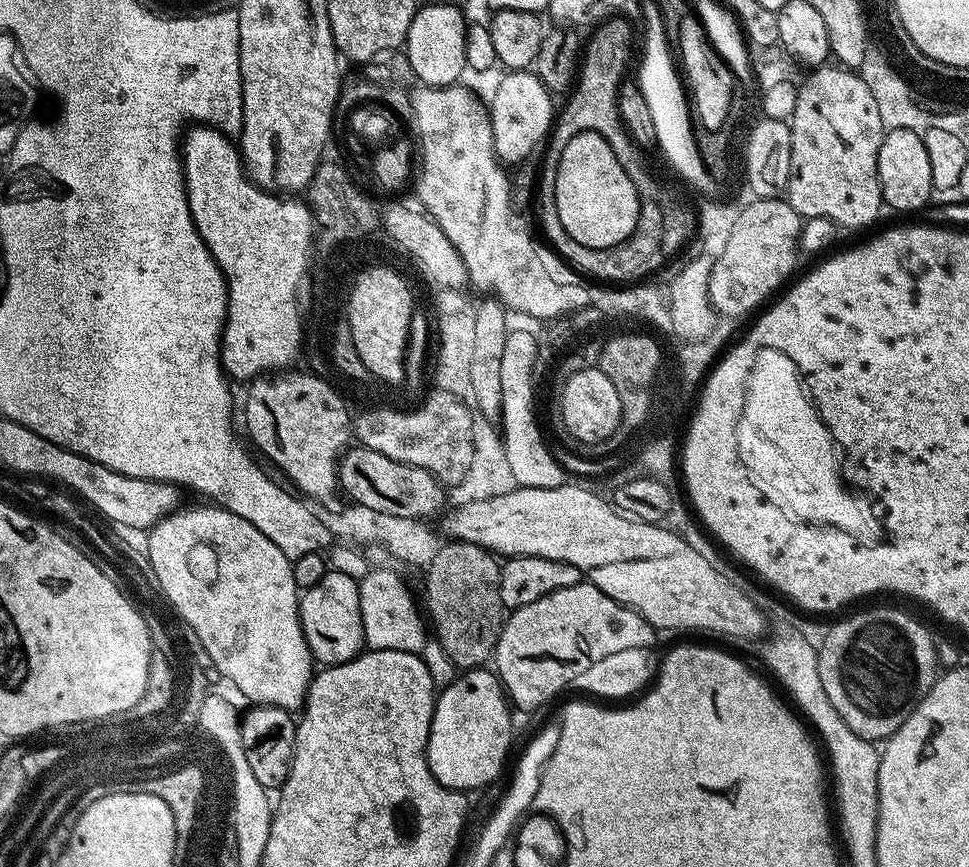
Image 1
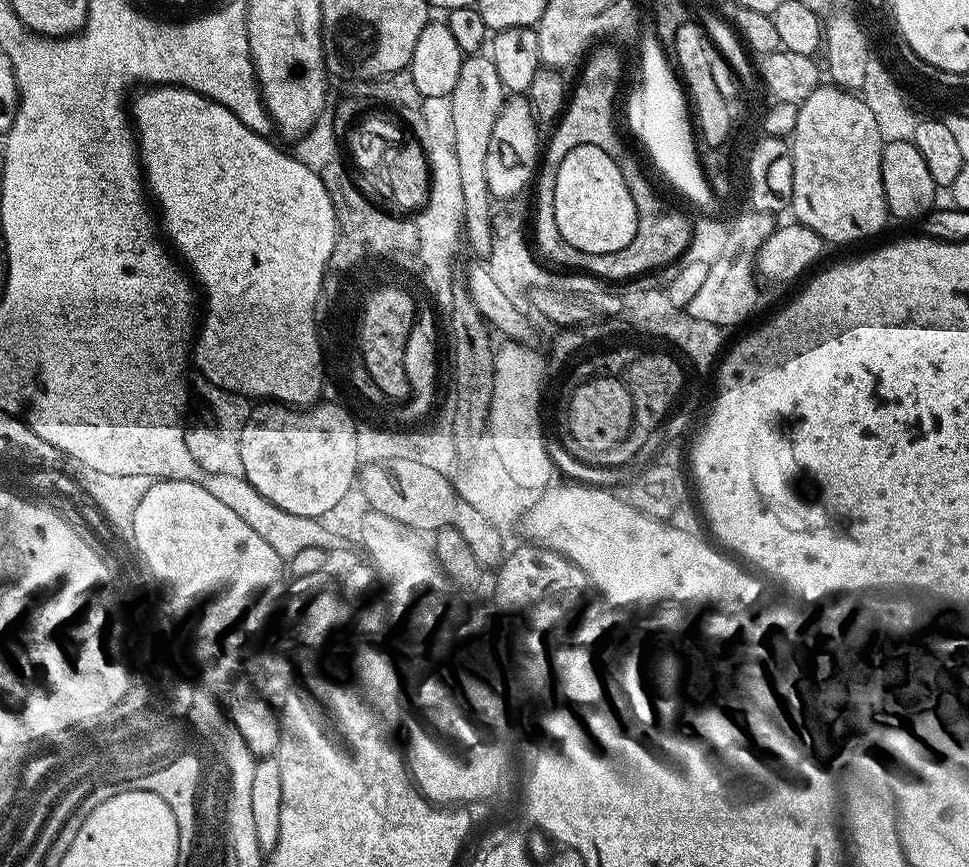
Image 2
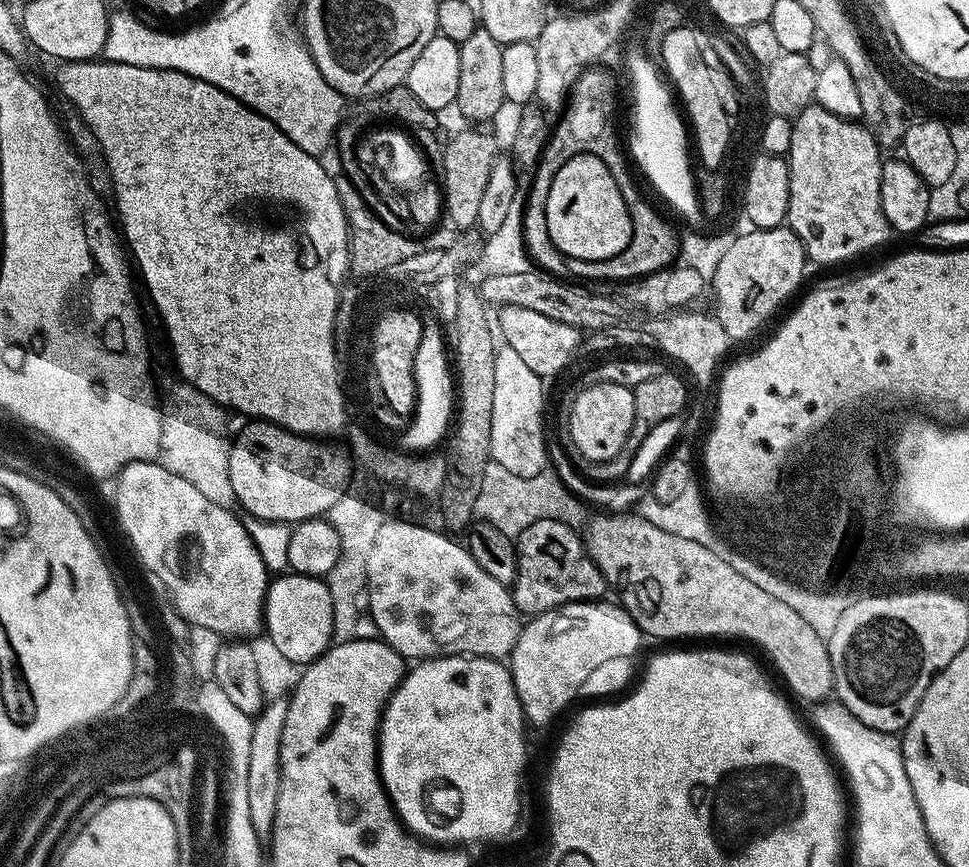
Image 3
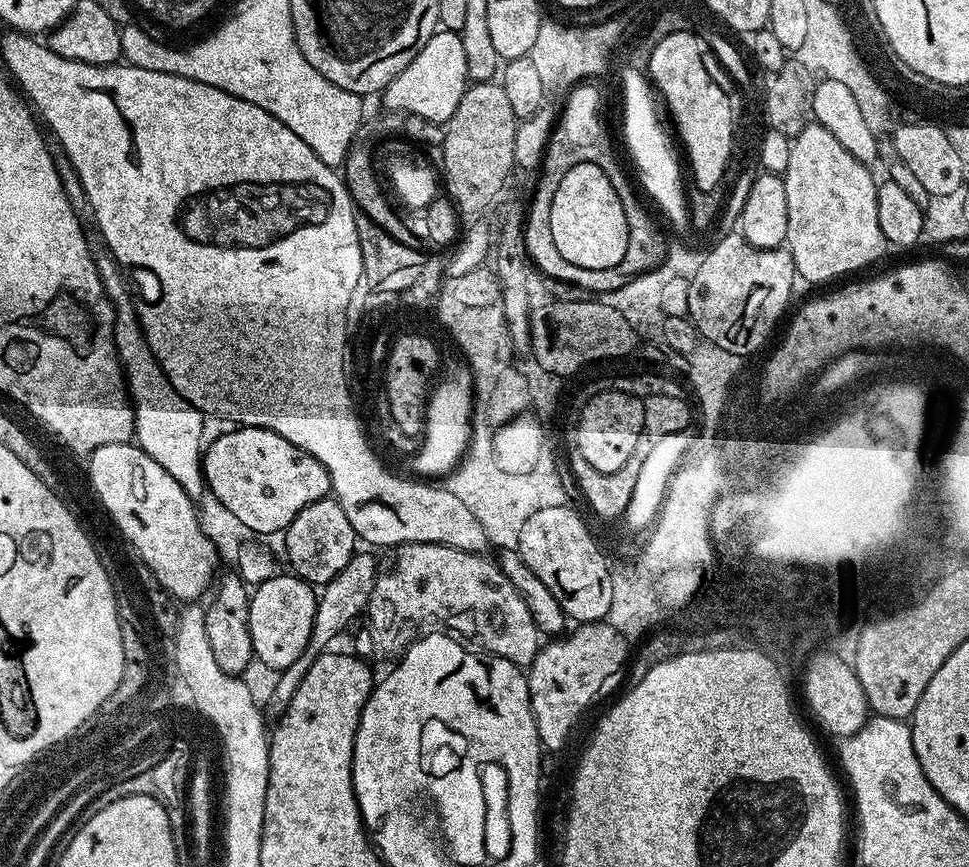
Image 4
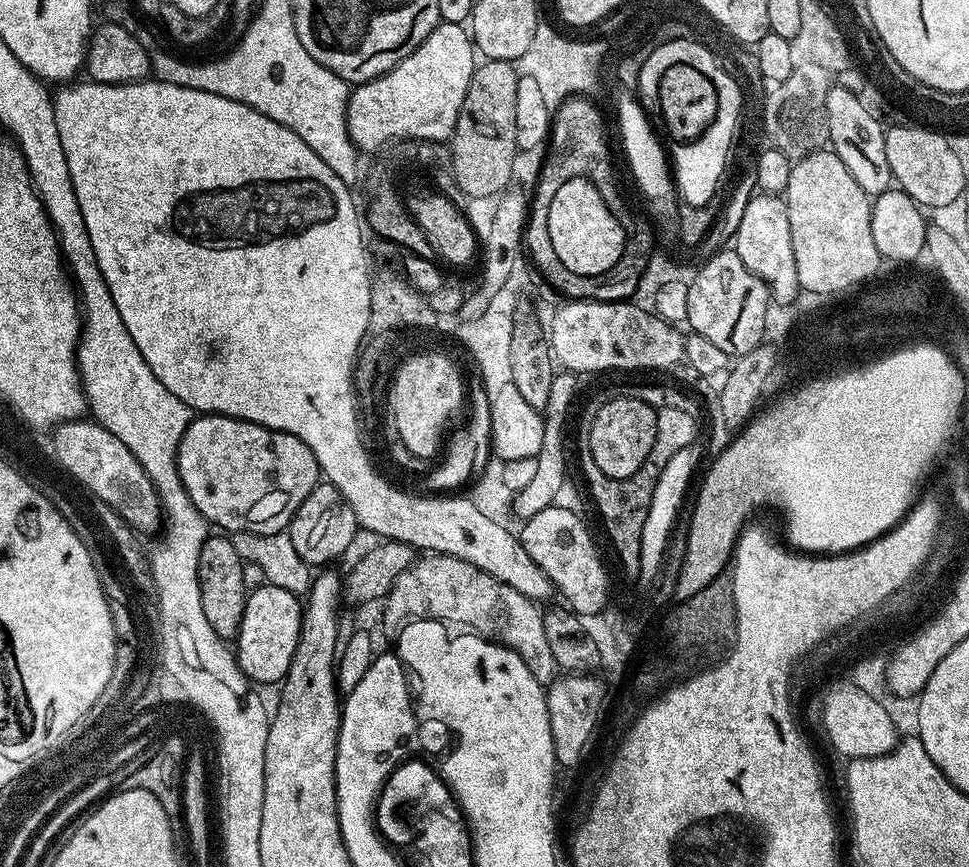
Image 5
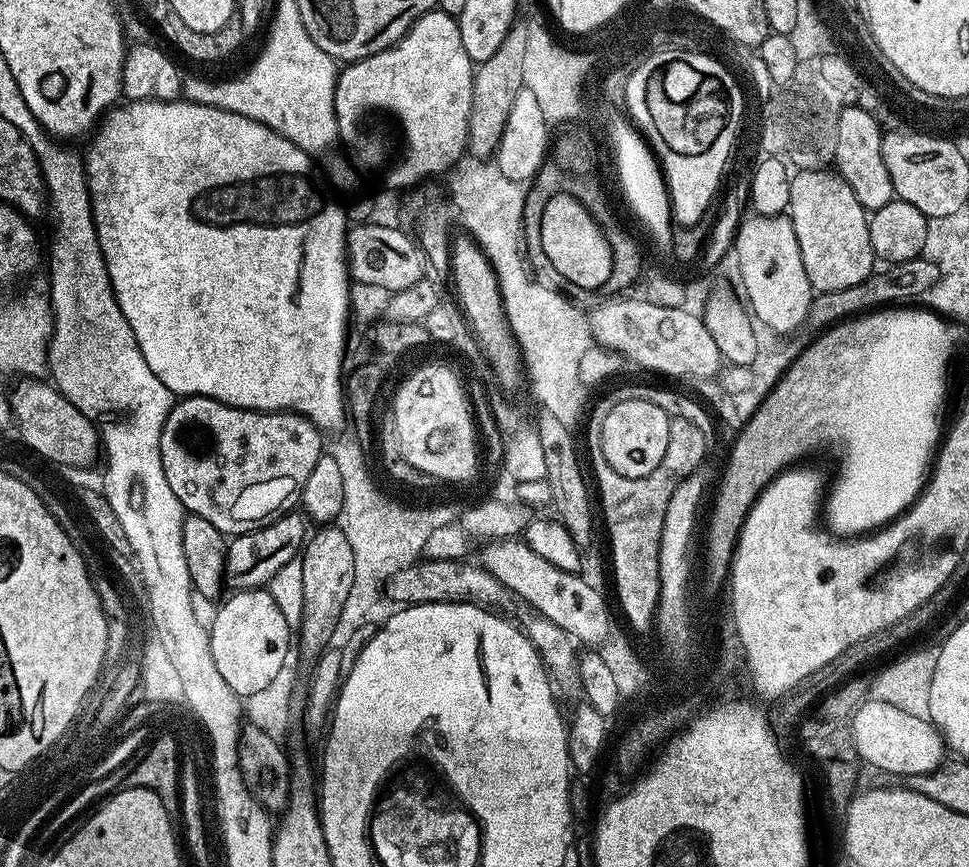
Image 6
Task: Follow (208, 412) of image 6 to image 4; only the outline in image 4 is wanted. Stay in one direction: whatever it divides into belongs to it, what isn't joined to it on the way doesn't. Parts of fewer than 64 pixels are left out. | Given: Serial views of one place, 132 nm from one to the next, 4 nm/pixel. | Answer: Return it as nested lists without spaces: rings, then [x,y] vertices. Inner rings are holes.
[[[236,426],[222,433],[207,445],[202,456],[202,467],[207,491],[218,502],[222,502],[222,506],[233,512],[243,525],[248,526],[252,534],[259,534],[261,537],[268,536],[271,532],[283,533],[303,508],[325,499],[332,492],[330,474],[322,466],[322,462],[318,462],[318,458],[294,446],[294,442],[286,442],[282,434],[265,428]]]

